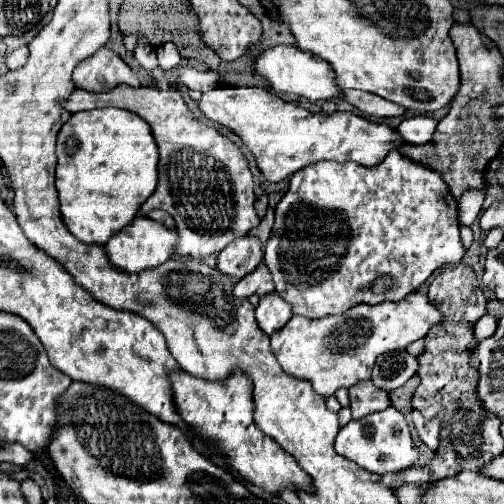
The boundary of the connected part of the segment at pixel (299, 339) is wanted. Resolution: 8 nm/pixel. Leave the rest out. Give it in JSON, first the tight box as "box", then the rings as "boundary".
{"box":[271,292,443,398],"boundary":[[[413,292],[405,300],[399,300],[399,302],[385,302],[385,304],[375,304],[375,306],[359,304],[337,316],[325,316],[317,320],[311,320],[305,316],[293,316],[279,332],[271,336],[271,350],[277,362],[281,364],[281,368],[289,376],[309,380],[313,384],[313,390],[319,396],[327,398],[335,394],[337,388],[349,388],[361,380],[369,380],[373,362],[379,354],[393,352],[393,350],[405,350],[411,342],[423,338],[435,324],[441,324],[441,322],[443,322],[443,314],[429,302],[427,294]]]}

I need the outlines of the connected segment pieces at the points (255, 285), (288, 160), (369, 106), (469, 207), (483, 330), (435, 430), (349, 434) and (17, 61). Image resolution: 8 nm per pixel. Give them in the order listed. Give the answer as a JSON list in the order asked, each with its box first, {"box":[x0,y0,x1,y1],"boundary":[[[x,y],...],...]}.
[{"box":[235,264,275,298],"boundary":[[[259,264],[249,276],[241,278],[235,284],[235,296],[237,298],[249,298],[253,294],[267,296],[273,290],[275,290],[275,286],[273,286],[273,280],[271,280],[271,272],[267,270],[265,264]]]},{"box":[197,88,403,182],"boundary":[[[213,88],[201,94],[197,106],[205,118],[229,128],[241,138],[269,182],[281,182],[321,160],[353,160],[361,166],[377,166],[385,160],[391,148],[399,150],[403,144],[401,136],[387,124],[369,122],[353,112],[313,114],[303,106],[283,102],[265,88]]]},{"box":[343,90,405,116],"boundary":[[[345,90],[343,92],[343,98],[353,104],[355,108],[359,108],[363,114],[369,114],[369,116],[403,116],[405,114],[405,108],[401,108],[399,104],[393,104],[377,94],[371,94],[371,92],[363,92],[363,90]]]},{"box":[459,180,489,226],"boundary":[[[485,180],[485,186],[483,188],[463,192],[463,196],[459,200],[459,222],[463,226],[471,226],[475,222],[475,218],[479,216],[481,206],[483,206],[483,200],[485,200],[487,186],[489,186],[489,182]]]},{"box":[475,314,499,342],"boundary":[[[485,314],[485,316],[475,324],[475,338],[477,338],[479,342],[485,340],[485,338],[489,338],[489,336],[495,332],[497,324],[499,324],[499,320],[497,320],[495,314]]]},{"box":[413,410,439,450],"boundary":[[[413,410],[413,426],[419,434],[419,438],[423,440],[423,444],[427,444],[431,450],[437,450],[439,444],[439,420],[423,420],[423,416]]]},{"box":[335,406,419,474],"boundary":[[[393,406],[383,412],[373,412],[369,416],[363,416],[359,420],[351,420],[345,428],[339,430],[335,450],[359,464],[361,468],[375,472],[375,474],[387,474],[387,472],[399,472],[409,466],[413,466],[419,460],[419,452],[411,440],[409,424],[405,416],[395,410]]]},{"box":[7,46,29,70],"boundary":[[[21,46],[21,48],[17,48],[17,50],[13,50],[9,56],[7,56],[7,68],[9,70],[17,70],[17,68],[21,68],[25,62],[27,62],[27,56],[29,56],[29,50],[27,50],[27,46]]]}]

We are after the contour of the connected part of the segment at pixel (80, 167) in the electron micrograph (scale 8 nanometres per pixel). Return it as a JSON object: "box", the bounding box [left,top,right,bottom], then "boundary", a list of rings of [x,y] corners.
{"box":[55,108,159,246],"boundary":[[[97,108],[73,114],[57,134],[57,158],[59,164],[55,172],[55,188],[59,192],[61,216],[69,232],[85,244],[105,246],[111,236],[135,220],[141,204],[155,192],[157,186],[159,152],[151,126],[129,110]]]}

